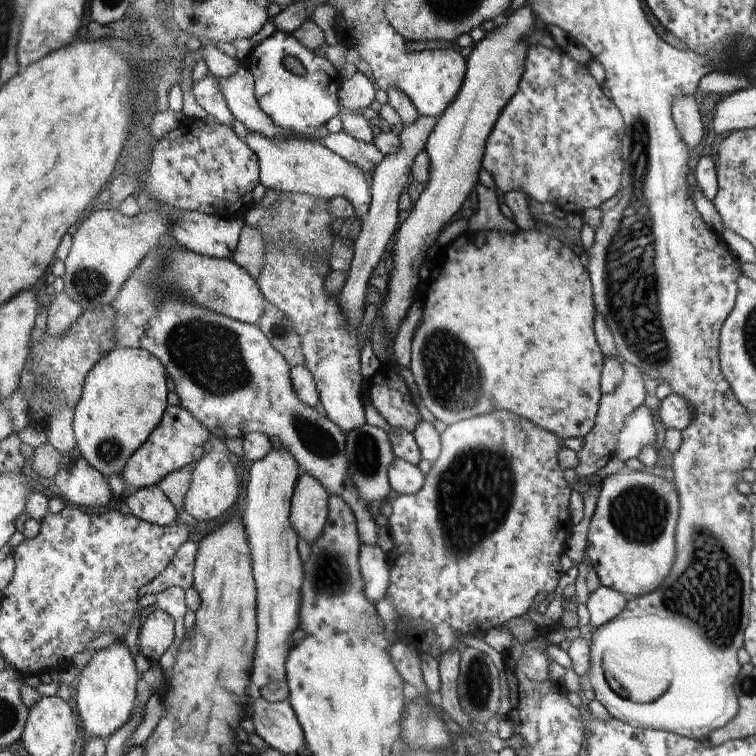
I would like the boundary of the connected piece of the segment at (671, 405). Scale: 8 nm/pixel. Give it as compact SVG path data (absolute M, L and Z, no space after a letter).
M671 393L661 400L658 416L661 418L658 420L661 420L666 430L678 430L680 432L692 422L694 410L690 408L686 398Z

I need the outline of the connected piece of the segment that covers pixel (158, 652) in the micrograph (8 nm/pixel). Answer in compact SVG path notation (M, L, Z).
M155 607L145 612L142 626L139 628L138 645L139 653L143 653L151 664L159 662L159 658L172 646L174 638L176 638L176 625L170 614Z

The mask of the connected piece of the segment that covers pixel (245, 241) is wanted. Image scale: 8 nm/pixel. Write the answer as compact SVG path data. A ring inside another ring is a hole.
M245 224L238 246L232 256L232 261L245 268L255 281L258 280L258 276L260 276L264 264L266 264L264 247L264 240L262 240L260 232Z

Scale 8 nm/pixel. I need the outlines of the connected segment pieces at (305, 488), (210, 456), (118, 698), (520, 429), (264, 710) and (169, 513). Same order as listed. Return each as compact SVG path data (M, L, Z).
M301 473L291 498L290 524L297 535L314 544L328 518L327 490L310 474Z
M212 436L209 441L212 444L212 450L196 462L192 476L190 476L188 492L184 496L184 510L199 523L212 522L224 516L224 512L228 512L236 504L238 494L240 494L238 474L236 474L234 464L228 458L226 444L223 440Z
M111 633L106 636L98 636L90 648L94 649L94 656L90 662L79 671L74 668L59 673L61 682L71 683L76 675L80 675L78 686L73 694L75 707L78 708L78 716L82 717L82 724L85 724L86 736L88 738L108 739L116 734L131 719L134 714L134 702L136 702L136 684L141 676L136 671L136 665L130 648L126 641L121 639L116 641L116 637Z
M494 409L492 412L472 416L450 424L440 434L440 454L438 458L431 463L431 469L424 478L424 484L420 490L414 494L402 494L390 501L392 513L388 516L387 528L391 535L392 543L397 550L394 564L388 568L390 584L388 592L384 594L386 600L394 606L398 614L398 623L409 622L409 629L404 634L405 640L412 646L419 646L421 654L425 652L430 654L438 662L440 656L446 656L452 648L461 650L464 645L462 636L470 634L476 638L482 639L490 628L503 626L515 617L521 617L528 611L534 598L538 594L552 594L558 586L558 580L562 578L564 572L560 566L560 558L565 554L566 540L572 534L573 523L570 519L570 494L572 487L568 485L562 467L559 465L557 454L563 447L562 438L556 434L540 428L538 424L506 410Z
M259 697L251 700L254 732L282 754L297 754L306 748L302 728L288 700L271 703Z
M158 485L138 489L126 502L133 515L150 524L166 527L179 521L174 505Z

